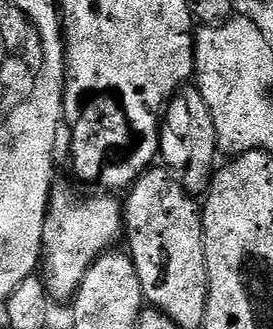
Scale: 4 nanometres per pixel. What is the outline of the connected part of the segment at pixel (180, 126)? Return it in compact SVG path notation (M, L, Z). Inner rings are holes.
M184 88L167 103L166 111L161 118L159 154L161 162L163 158L164 167L183 173L181 181L188 194L199 196L210 187L213 171L217 166L217 139L213 116L197 88Z

